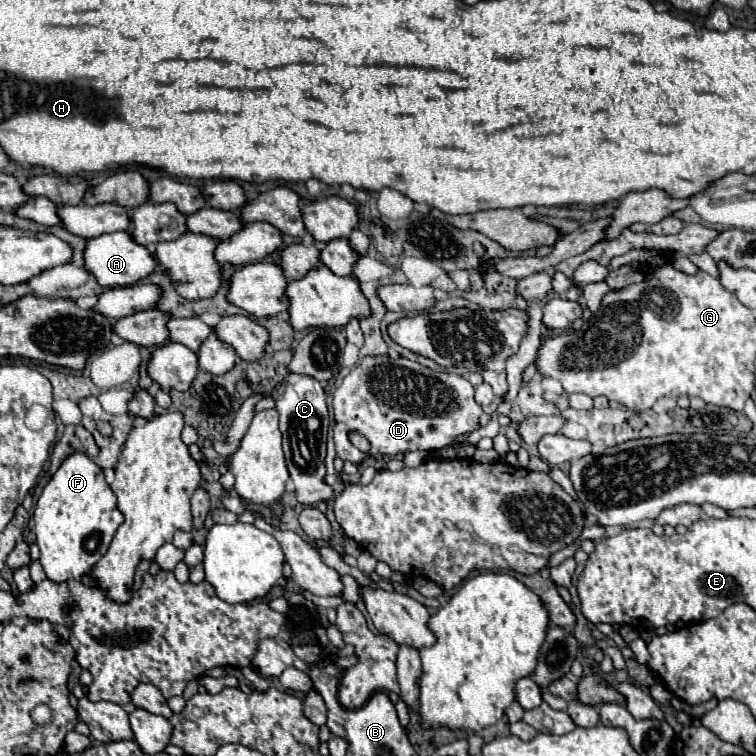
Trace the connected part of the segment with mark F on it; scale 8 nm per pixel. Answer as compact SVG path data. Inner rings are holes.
M83 453L69 455L59 471L45 485L33 513L41 565L49 581L63 583L81 579L107 551L117 527L125 521L117 509L115 493L109 489L103 469Z

